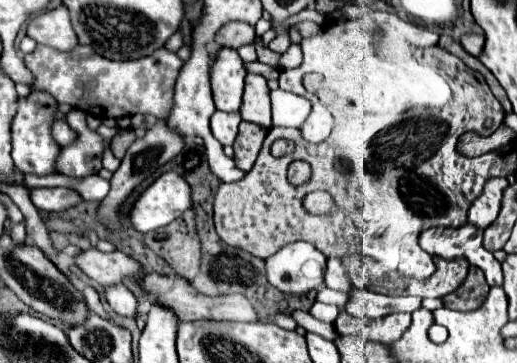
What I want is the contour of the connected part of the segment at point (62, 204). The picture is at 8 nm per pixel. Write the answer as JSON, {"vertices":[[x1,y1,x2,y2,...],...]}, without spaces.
{"vertices":[[35,188,31,190,31,202,39,210,61,212,83,202,81,194,71,188]]}

